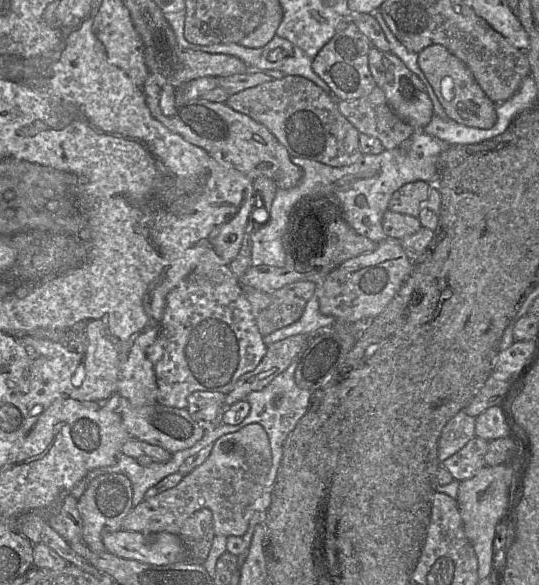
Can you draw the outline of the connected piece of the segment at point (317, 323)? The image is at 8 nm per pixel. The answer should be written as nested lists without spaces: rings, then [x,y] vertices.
[[[314,275],[315,292],[307,302],[302,316],[293,324],[281,328],[263,337],[265,345],[269,345],[294,335],[317,335],[331,327],[336,320],[332,316],[323,315],[319,310],[319,296],[327,275]]]

